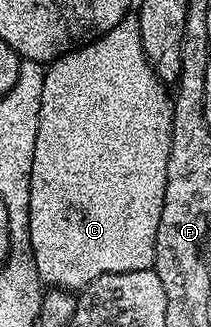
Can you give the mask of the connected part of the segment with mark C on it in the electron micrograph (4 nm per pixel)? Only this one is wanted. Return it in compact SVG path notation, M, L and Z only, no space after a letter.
M128 16L107 34L63 53L45 67L44 96L40 96L40 128L36 132L36 152L32 152L32 180L30 181L30 250L36 260L36 272L43 284L71 292L81 291L92 280L116 272L148 270L154 264L156 228L160 228L160 212L164 208L164 188L168 176L168 152L172 136L174 103L167 83L161 82L144 56L137 17Z

